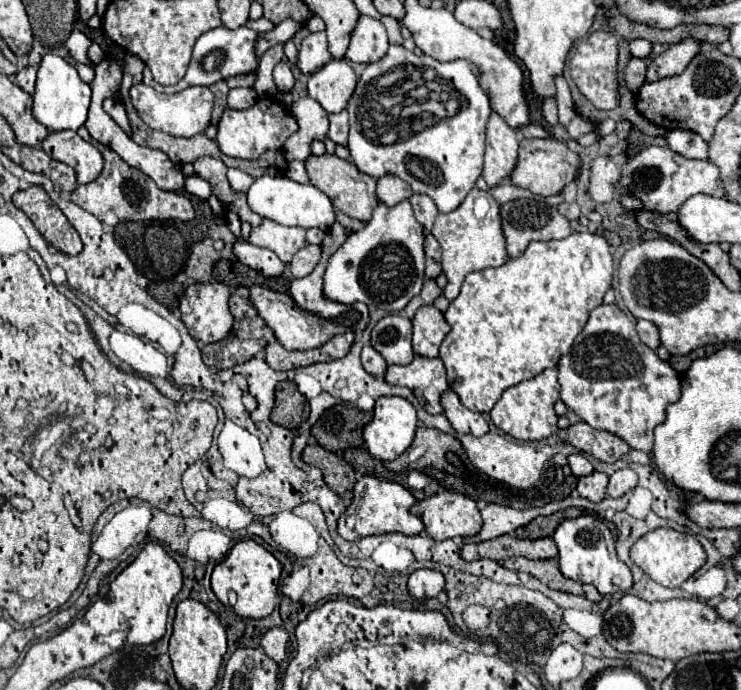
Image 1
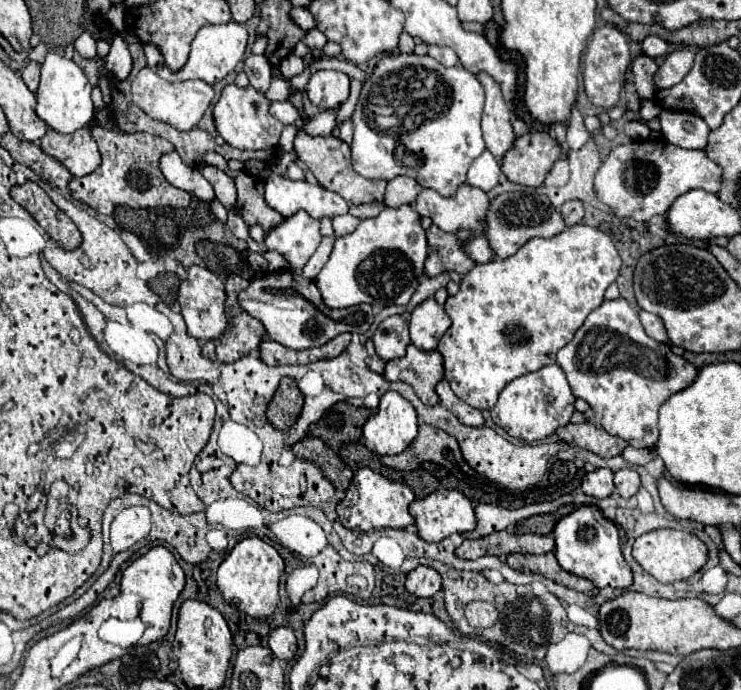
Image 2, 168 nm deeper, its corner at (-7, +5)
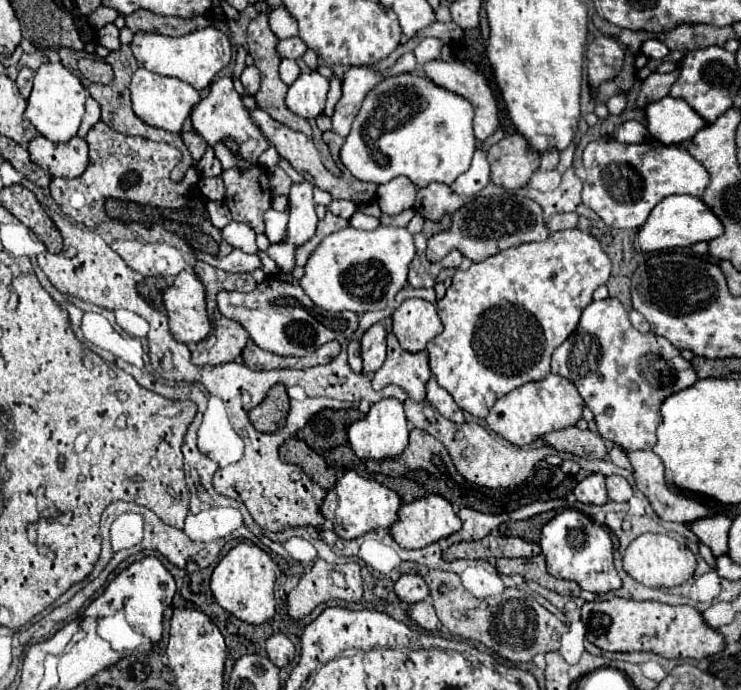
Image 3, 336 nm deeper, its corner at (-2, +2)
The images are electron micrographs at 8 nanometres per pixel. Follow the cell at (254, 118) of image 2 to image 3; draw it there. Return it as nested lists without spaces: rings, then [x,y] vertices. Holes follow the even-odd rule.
[[[219,78],[209,86],[209,94],[203,96],[199,100],[199,104],[193,106],[191,110],[191,124],[193,130],[205,138],[205,142],[213,148],[219,140],[223,138],[235,138],[239,142],[241,148],[241,156],[249,162],[257,162],[257,158],[269,148],[265,136],[259,132],[259,128],[251,122],[249,118],[249,110],[243,106],[239,94],[233,88],[233,80],[231,78]]]

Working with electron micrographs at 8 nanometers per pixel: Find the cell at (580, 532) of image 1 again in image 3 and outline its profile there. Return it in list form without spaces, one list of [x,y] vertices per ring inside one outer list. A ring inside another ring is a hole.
[[[563,510],[541,530],[541,552],[547,562],[547,572],[555,578],[573,580],[581,590],[603,594],[621,588],[621,578],[613,566],[613,544],[605,526],[593,522],[589,516],[577,510]]]

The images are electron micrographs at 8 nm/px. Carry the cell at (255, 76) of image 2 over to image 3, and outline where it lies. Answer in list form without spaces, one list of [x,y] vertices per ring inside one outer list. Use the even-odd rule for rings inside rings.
[[[247,66],[245,70],[243,70],[243,74],[241,74],[241,82],[243,82],[243,86],[245,86],[245,92],[247,92],[247,96],[255,96],[257,94],[257,90],[259,90],[259,70],[255,68],[255,66]]]

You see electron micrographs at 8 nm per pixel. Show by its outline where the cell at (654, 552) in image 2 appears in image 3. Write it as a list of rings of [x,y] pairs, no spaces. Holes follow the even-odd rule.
[[[641,534],[635,538],[623,554],[625,572],[643,586],[651,588],[675,588],[685,584],[695,572],[695,556],[689,548],[679,544],[667,534]]]

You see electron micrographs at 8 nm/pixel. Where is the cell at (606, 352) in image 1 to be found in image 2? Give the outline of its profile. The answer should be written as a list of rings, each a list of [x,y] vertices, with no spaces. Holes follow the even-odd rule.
[[[622,297],[614,301],[604,301],[598,309],[594,309],[586,317],[584,325],[576,331],[574,339],[558,351],[556,363],[568,375],[568,383],[572,387],[574,397],[588,401],[588,405],[594,411],[594,419],[610,435],[626,439],[632,447],[646,447],[646,449],[654,449],[658,441],[656,423],[658,423],[660,405],[676,391],[682,391],[684,387],[692,385],[692,381],[698,375],[692,363],[688,363],[684,357],[678,357],[670,351],[670,345],[658,343],[646,335],[638,319],[638,313]]]

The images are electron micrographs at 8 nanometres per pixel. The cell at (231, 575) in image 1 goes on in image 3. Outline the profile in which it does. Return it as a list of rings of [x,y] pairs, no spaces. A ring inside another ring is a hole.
[[[241,542],[235,548],[231,548],[223,556],[223,560],[215,566],[211,576],[213,598],[223,610],[233,614],[235,618],[249,624],[263,624],[275,614],[275,596],[273,596],[273,588],[277,580],[275,572],[277,572],[277,564],[271,560],[267,552],[263,552],[255,544]]]

